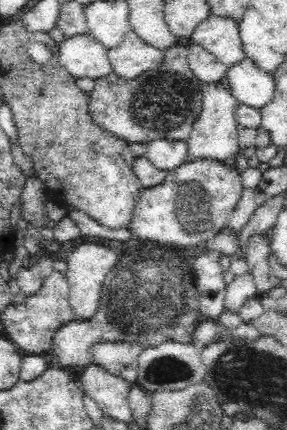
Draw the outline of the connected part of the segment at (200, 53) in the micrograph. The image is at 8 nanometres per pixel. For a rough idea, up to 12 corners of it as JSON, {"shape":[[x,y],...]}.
{"shape":[[188,47],[188,67],[203,84],[214,84],[229,70],[206,50]]}

